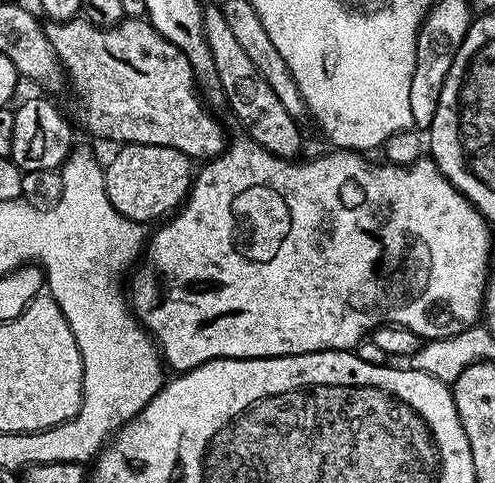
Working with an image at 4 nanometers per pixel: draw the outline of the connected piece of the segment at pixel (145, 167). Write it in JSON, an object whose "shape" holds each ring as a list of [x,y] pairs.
{"shape":[[[124,143],[120,150],[104,167],[106,195],[113,208],[121,215],[134,222],[150,224],[151,221],[166,217],[171,211],[178,209],[186,201],[190,193],[191,184],[195,174],[193,160],[187,154],[169,148],[168,145],[141,145],[137,143]]]}

